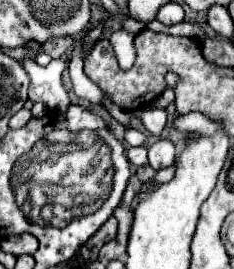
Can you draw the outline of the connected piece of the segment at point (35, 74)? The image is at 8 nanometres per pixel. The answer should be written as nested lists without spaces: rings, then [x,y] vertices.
[[[28,56],[22,60],[22,66],[30,76],[30,90],[28,90],[30,100],[44,102],[44,104],[48,104],[50,110],[68,108],[66,106],[68,92],[60,82],[60,76],[62,76],[64,68],[68,66],[68,60],[58,58],[58,60],[52,60],[48,66],[38,66],[36,60]]]

